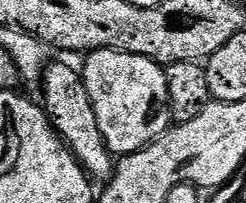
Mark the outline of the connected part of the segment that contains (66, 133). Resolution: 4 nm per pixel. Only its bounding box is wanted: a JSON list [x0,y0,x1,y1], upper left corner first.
[41,62,115,182]

